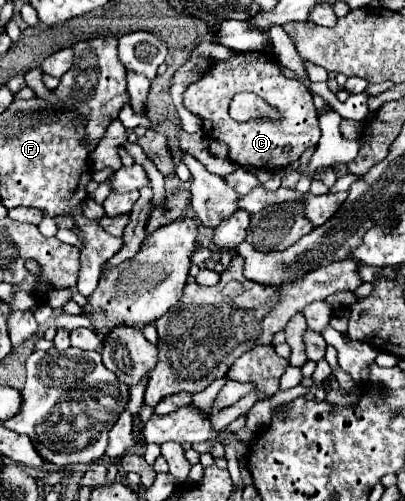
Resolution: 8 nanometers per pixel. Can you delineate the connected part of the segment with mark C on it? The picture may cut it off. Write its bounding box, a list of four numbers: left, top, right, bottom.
[184,52,320,170]

